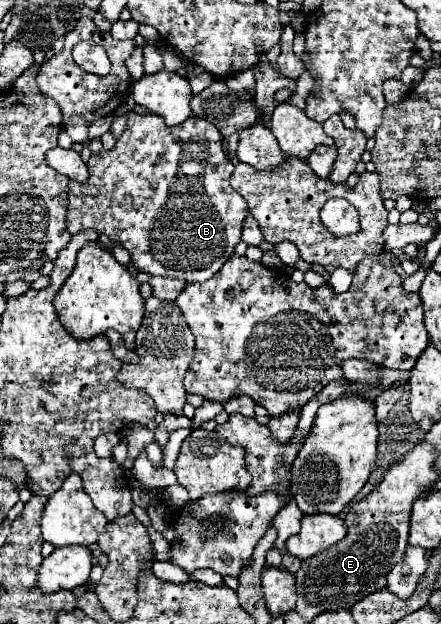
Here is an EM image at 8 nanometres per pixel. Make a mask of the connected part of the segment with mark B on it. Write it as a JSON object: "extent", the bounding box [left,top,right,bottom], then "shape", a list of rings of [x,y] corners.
{"extent":[66,112,248,282],"shape":[[[130,112],[128,122],[126,122],[126,130],[118,138],[116,146],[112,150],[102,150],[100,154],[90,156],[88,170],[90,170],[90,178],[86,182],[70,180],[70,184],[68,184],[68,216],[66,216],[66,220],[68,220],[70,234],[78,234],[80,230],[88,230],[88,228],[96,230],[100,234],[106,234],[112,242],[118,242],[122,248],[126,248],[130,252],[132,262],[140,272],[146,272],[150,276],[178,278],[184,282],[204,282],[204,280],[212,278],[214,272],[218,272],[222,268],[222,264],[234,254],[234,246],[240,242],[242,222],[244,222],[244,216],[248,214],[248,208],[246,208],[246,202],[242,200],[242,196],[236,194],[234,188],[230,186],[230,176],[234,172],[234,164],[228,160],[228,156],[222,148],[222,134],[210,122],[190,116],[184,124],[166,126],[164,120],[156,114],[140,116],[136,112]]]}

